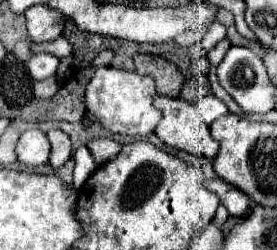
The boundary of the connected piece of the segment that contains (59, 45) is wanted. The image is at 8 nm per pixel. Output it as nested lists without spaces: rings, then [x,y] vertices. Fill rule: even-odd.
[[[60,37],[60,39],[54,41],[54,43],[38,43],[38,45],[34,43],[34,45],[32,45],[32,53],[40,53],[40,51],[52,53],[52,55],[56,55],[58,59],[72,57],[72,45],[70,45],[70,41],[64,39],[64,37]]]

